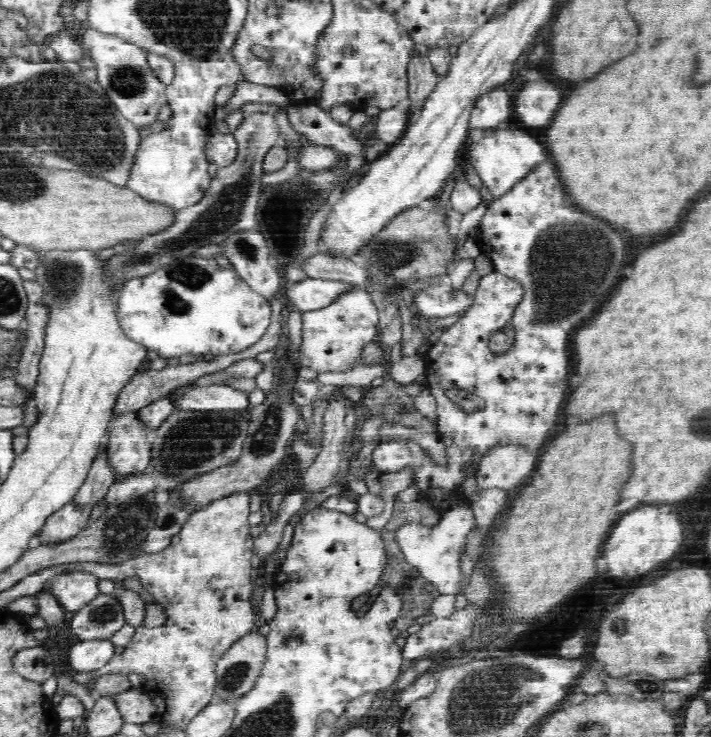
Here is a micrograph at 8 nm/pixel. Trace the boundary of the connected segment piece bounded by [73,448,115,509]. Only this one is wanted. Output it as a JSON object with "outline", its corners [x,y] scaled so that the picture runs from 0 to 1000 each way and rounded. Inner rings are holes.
{"outline":[[[143,608],[132,623],[131,632],[120,649],[120,654],[111,662],[103,680],[107,688],[131,689],[138,678],[143,678],[155,659],[160,657],[162,639],[155,631],[153,617],[149,608]]]}

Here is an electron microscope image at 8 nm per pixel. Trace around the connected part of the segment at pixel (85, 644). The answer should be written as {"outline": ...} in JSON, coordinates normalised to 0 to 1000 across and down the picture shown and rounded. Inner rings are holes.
{"outline":[[[155,867],[110,870],[97,881],[94,908],[103,912],[129,912],[143,906],[159,890]]]}

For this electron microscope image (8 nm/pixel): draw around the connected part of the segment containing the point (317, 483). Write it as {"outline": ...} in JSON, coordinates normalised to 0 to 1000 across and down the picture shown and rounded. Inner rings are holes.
{"outline":[[[475,526],[475,529],[461,543],[463,550],[459,552],[454,564],[453,593],[449,598],[451,605],[450,613],[443,620],[439,632],[436,632],[436,635],[422,646],[425,647],[425,657],[428,657],[426,688],[421,695],[422,701],[426,701],[430,696],[437,693],[433,684],[436,684],[436,673],[439,673],[439,670],[453,668],[459,659],[474,658],[473,654],[488,654],[487,658],[489,659],[489,664],[495,665],[505,673],[519,668],[513,651],[504,651],[504,649],[495,645],[492,623],[488,620],[492,616],[492,612],[485,602],[488,582],[487,575],[484,574],[484,566],[487,564],[485,548],[488,544],[487,537],[478,526]]]}

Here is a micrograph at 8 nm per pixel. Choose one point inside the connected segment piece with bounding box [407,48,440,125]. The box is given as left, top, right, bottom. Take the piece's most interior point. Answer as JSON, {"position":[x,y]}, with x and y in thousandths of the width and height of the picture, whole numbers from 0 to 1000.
{"position":[594,104]}

